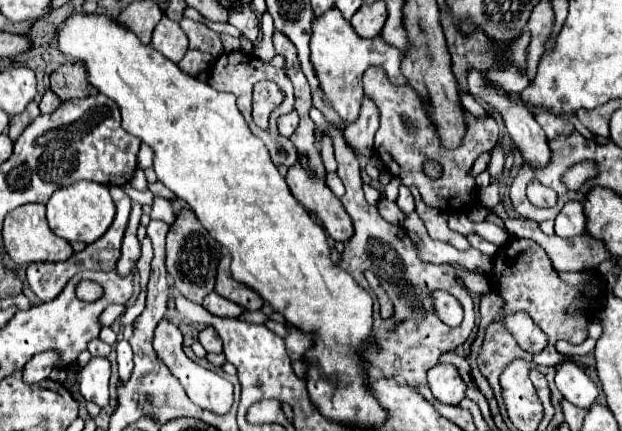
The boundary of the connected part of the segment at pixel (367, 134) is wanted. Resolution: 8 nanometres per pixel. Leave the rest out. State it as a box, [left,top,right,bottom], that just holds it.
[344,98,378,154]

